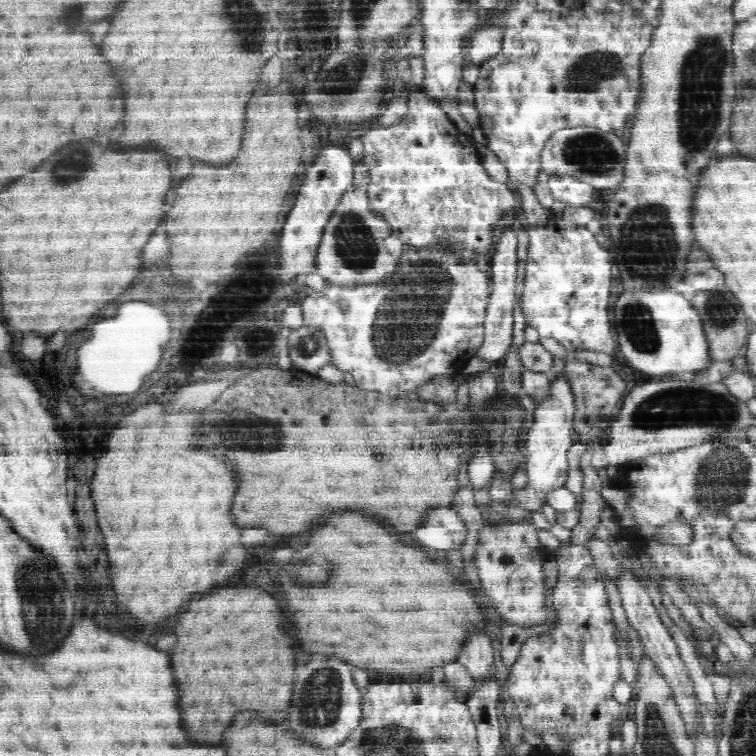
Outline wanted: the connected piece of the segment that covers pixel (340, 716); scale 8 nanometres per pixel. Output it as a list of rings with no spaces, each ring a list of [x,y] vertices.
[[[300,650],[296,666],[296,686],[290,710],[290,724],[298,732],[304,732],[318,744],[340,744],[357,725],[361,715],[362,688],[356,686],[352,676],[352,664],[338,656],[326,656],[322,652],[306,654]]]

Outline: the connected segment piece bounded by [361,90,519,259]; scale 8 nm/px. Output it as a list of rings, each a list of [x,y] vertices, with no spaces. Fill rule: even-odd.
[[[418,90],[409,94],[407,106],[407,112],[398,122],[368,129],[361,136],[364,144],[362,160],[370,168],[370,192],[372,200],[376,200],[376,208],[388,216],[403,242],[425,245],[436,239],[450,239],[454,249],[466,257],[474,259],[476,253],[486,255],[493,243],[493,225],[519,205],[516,192],[507,182],[497,181],[484,171],[473,137],[456,128],[435,100]]]

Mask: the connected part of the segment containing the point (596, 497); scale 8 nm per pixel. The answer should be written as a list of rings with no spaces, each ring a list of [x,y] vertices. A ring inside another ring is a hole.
[[[586,488],[582,493],[580,502],[580,517],[578,523],[572,528],[574,542],[572,544],[588,544],[596,538],[602,516],[607,513],[609,507],[602,497],[601,489]]]

